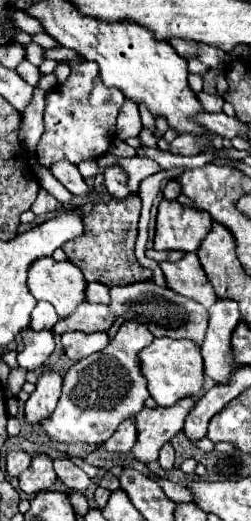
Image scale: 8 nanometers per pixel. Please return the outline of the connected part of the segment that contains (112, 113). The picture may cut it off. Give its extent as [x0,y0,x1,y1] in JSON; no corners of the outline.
[36,61,126,167]

